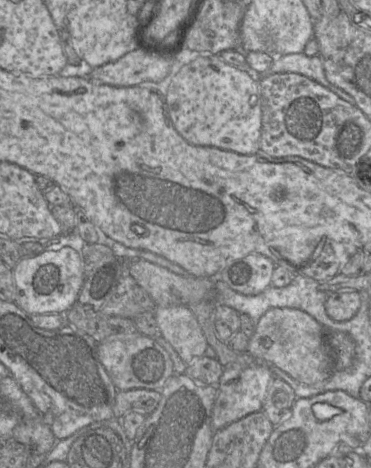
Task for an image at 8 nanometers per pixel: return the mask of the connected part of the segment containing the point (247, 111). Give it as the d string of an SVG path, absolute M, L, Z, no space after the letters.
M219 56L198 57L183 65L169 84L166 102L174 128L188 143L213 146L243 155L254 155L260 151L262 107L259 82L248 73L225 63Z

